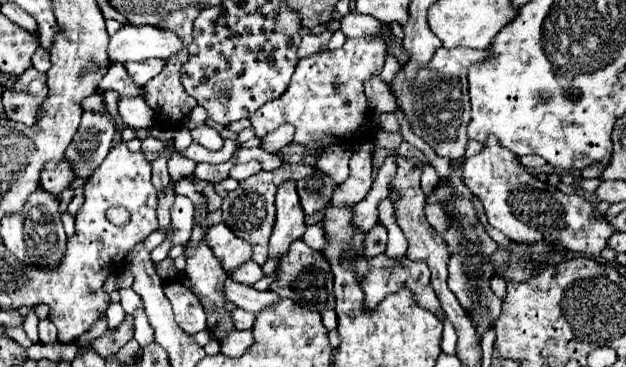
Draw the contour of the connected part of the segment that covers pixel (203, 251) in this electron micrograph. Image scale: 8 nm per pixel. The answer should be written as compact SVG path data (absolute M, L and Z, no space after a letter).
M205 236L201 238L201 242L193 248L193 254L187 256L187 278L191 282L191 290L197 298L207 298L217 306L217 312L223 314L223 322L219 324L219 328L213 332L213 336L217 340L221 340L221 336L225 336L225 332L233 330L229 312L223 308L225 298L221 296L219 288L223 284L223 280L227 278L227 274L223 272L219 260L215 258L213 250L207 246Z

